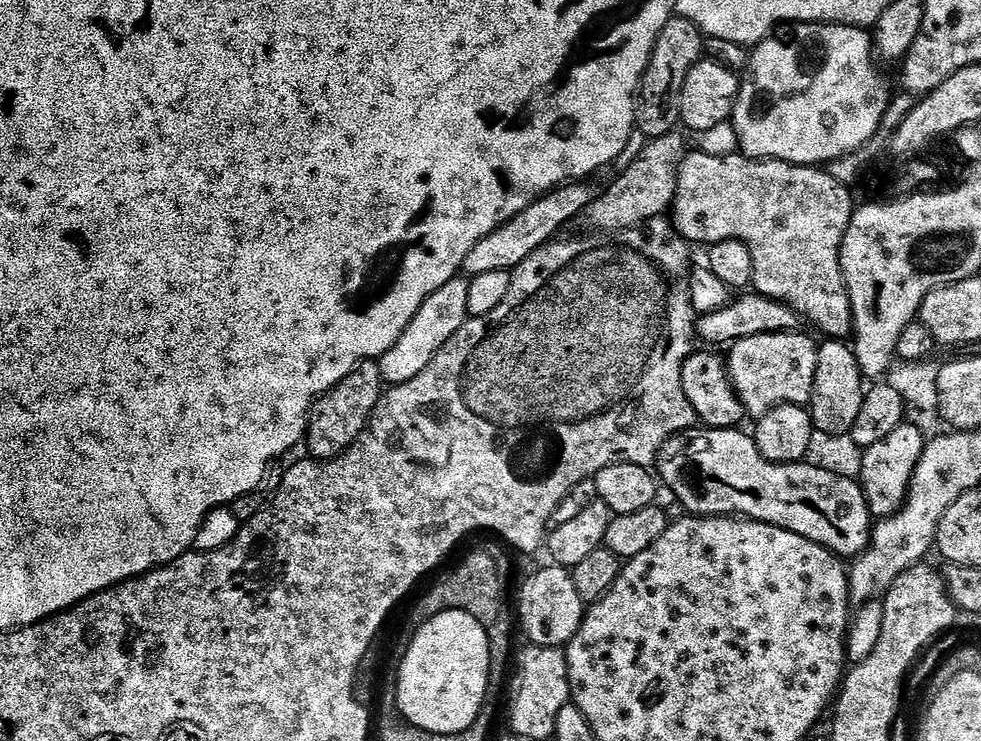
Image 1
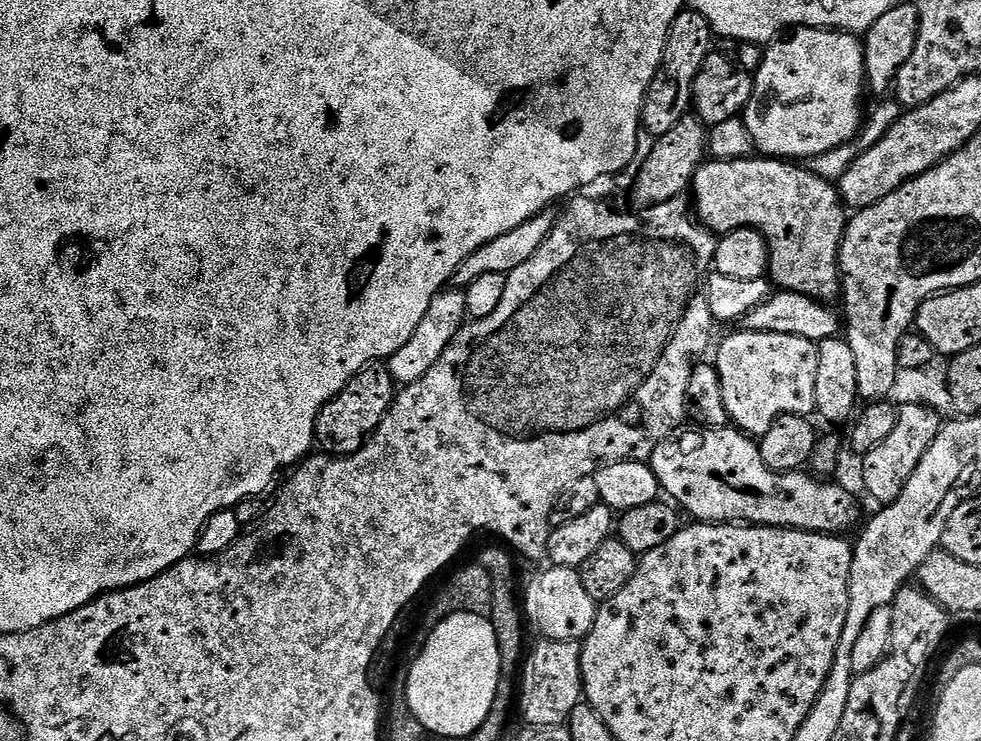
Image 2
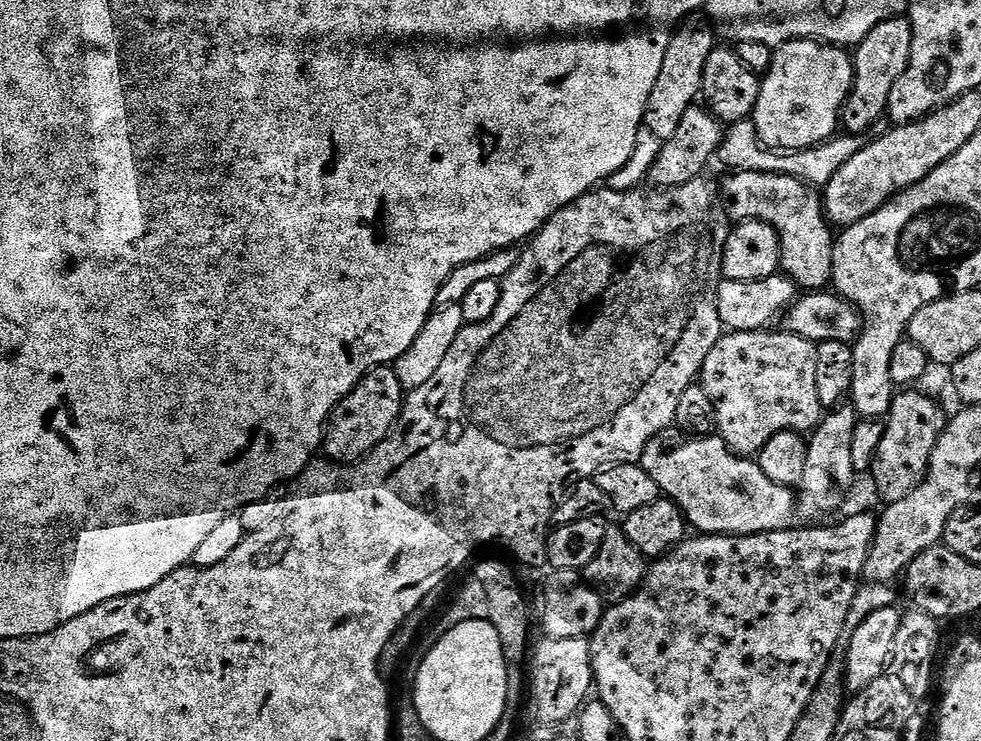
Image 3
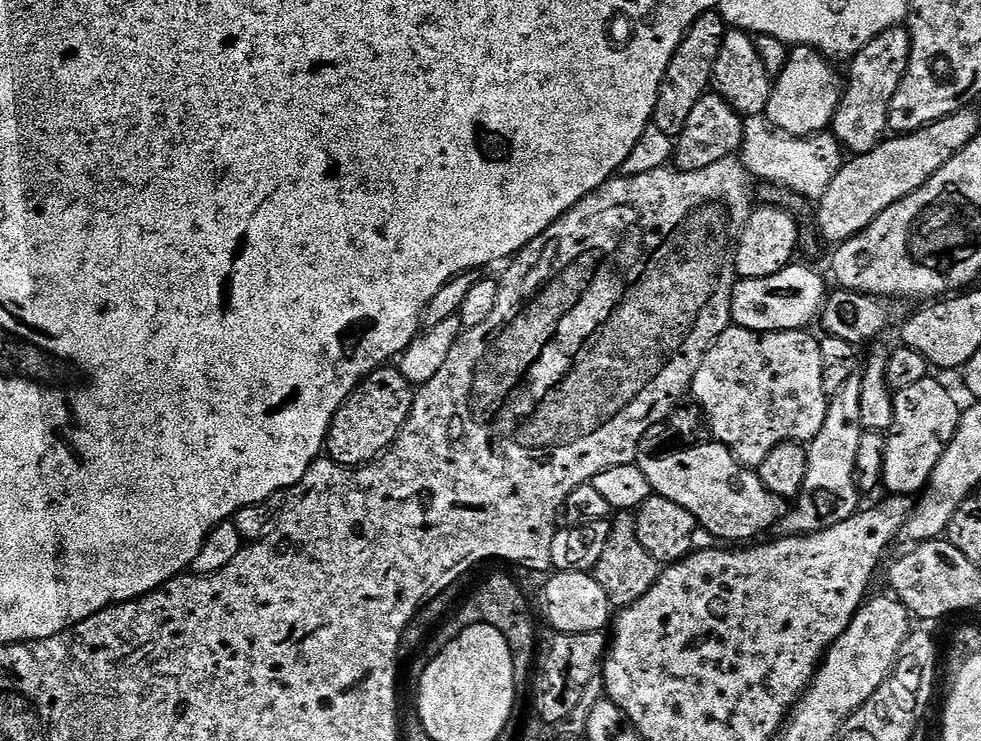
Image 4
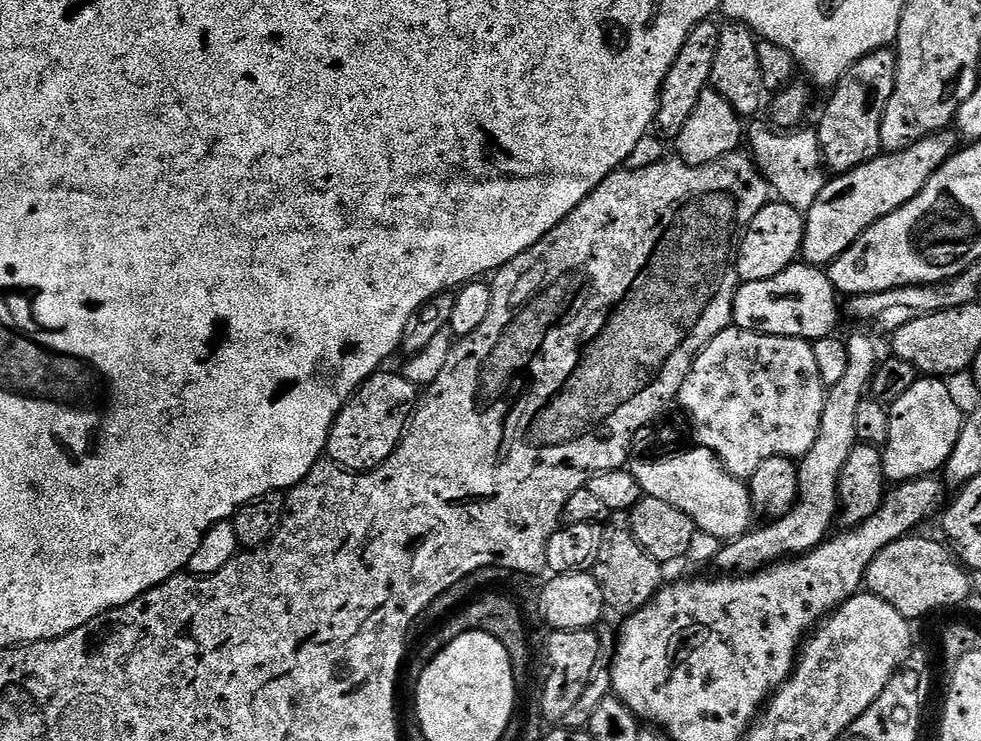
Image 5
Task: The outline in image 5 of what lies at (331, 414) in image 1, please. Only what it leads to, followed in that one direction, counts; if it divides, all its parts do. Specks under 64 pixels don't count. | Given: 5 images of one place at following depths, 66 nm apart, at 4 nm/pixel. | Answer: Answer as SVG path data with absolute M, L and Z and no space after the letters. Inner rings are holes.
M387 370L377 372L361 384L344 409L336 415L328 435L327 459L349 472L373 472L378 465L388 461L390 454L394 454L404 439L417 403L418 388L408 382L403 374Z

